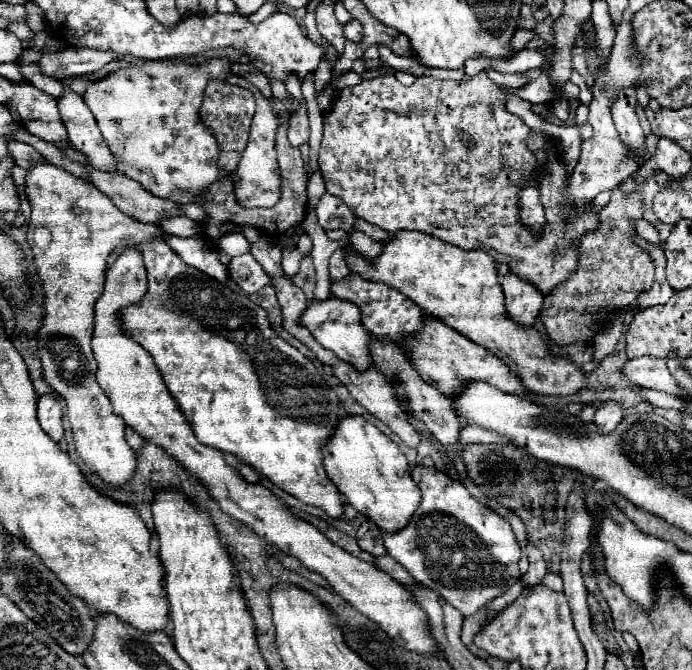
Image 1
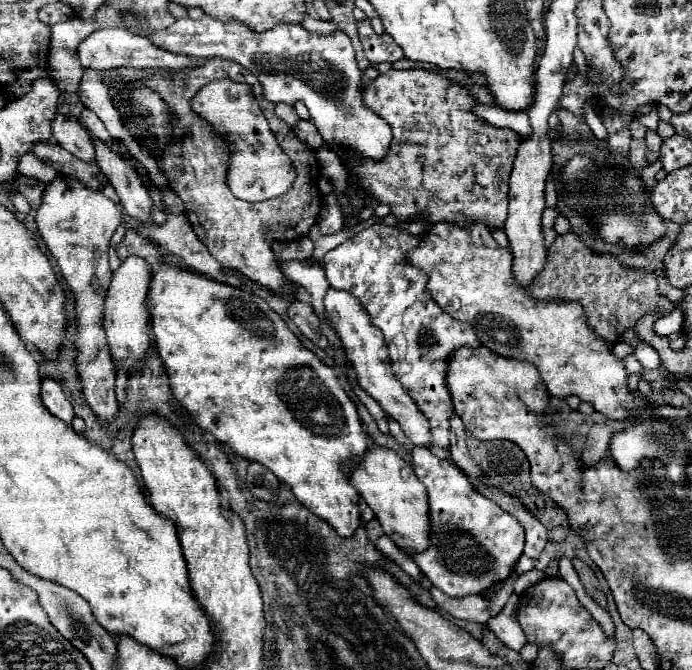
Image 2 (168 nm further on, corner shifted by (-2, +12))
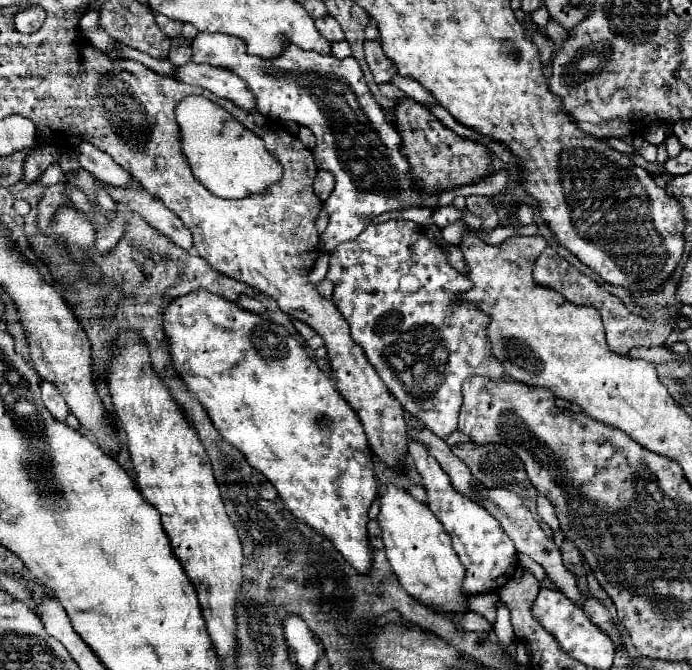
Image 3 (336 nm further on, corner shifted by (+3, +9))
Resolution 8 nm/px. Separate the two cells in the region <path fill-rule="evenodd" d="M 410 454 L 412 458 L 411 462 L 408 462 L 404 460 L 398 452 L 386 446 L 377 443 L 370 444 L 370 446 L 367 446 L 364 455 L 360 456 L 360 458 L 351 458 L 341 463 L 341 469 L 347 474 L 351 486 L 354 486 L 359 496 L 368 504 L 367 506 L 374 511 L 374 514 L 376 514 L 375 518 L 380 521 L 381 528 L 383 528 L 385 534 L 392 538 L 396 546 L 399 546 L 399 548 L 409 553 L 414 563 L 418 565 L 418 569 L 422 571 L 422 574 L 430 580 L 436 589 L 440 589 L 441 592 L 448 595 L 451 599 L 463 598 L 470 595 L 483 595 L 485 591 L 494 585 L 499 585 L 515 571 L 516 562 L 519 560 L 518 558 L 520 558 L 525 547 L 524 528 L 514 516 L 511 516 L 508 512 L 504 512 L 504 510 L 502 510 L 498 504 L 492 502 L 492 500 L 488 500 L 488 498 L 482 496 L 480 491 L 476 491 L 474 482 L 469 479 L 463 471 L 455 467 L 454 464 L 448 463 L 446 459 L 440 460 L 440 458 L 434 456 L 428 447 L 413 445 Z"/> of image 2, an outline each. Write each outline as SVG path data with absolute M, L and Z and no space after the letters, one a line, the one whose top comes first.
M376 443L367 446L366 452L360 458L351 458L341 463L341 469L347 474L351 486L354 486L367 506L374 511L381 528L392 538L396 546L407 553L428 548L428 495L426 488L413 472L410 462L404 460L398 452Z
M413 445L410 454L413 472L426 488L428 495L430 545L420 552L411 552L409 555L432 585L451 599L483 595L485 591L502 583L515 571L516 562L525 547L524 528L514 516L482 496L480 491L476 491L474 482L463 471L448 463L446 459L440 460L434 456L428 447Z

